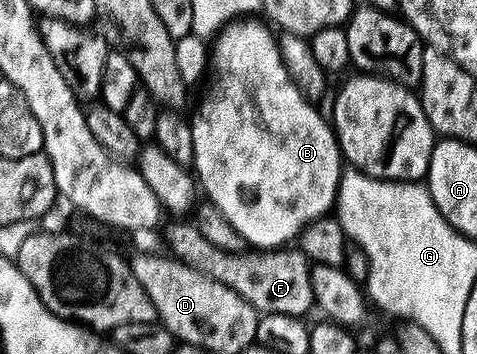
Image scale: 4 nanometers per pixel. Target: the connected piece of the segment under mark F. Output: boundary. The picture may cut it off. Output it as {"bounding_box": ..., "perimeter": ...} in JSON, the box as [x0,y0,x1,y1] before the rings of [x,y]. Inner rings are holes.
{"bounding_box":[163,220,315,318],"perimeter":[[[171,220],[167,227],[164,225],[163,238],[167,241],[166,249],[174,257],[180,258],[187,266],[197,268],[197,272],[205,272],[205,276],[213,276],[213,280],[221,280],[225,288],[233,288],[237,296],[241,296],[254,310],[264,314],[288,314],[294,318],[307,316],[315,306],[315,296],[313,294],[313,280],[311,279],[312,263],[298,248],[244,248],[242,250],[226,250],[217,244],[212,244],[210,240],[205,240],[201,236],[199,229],[195,227],[191,220]]]}

